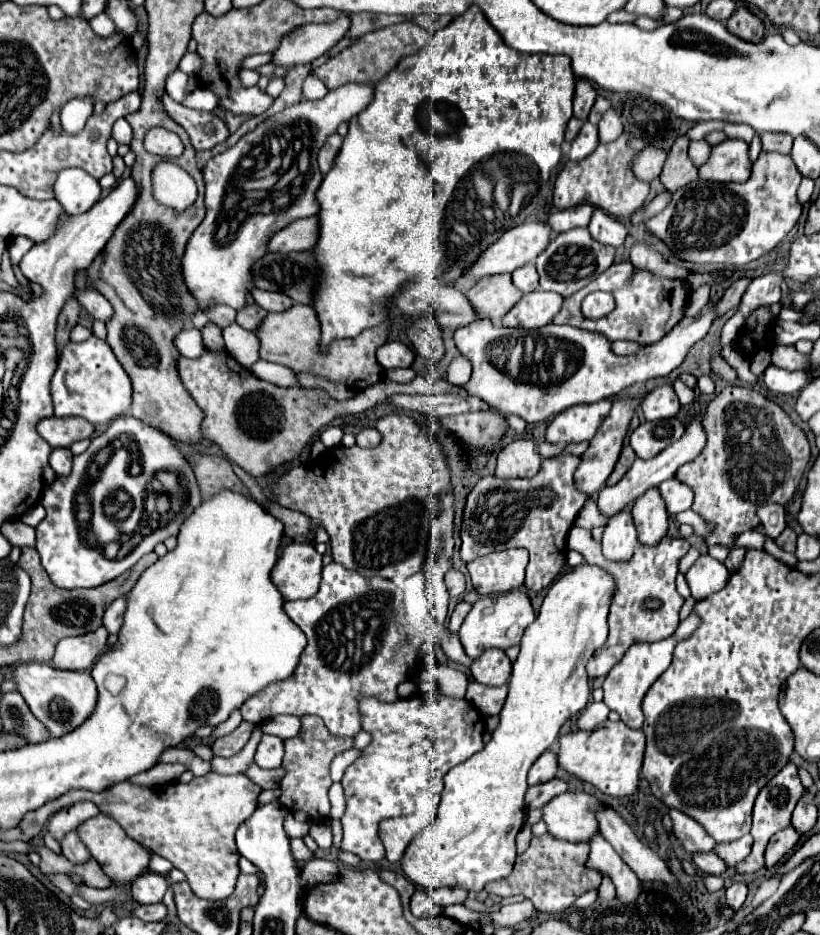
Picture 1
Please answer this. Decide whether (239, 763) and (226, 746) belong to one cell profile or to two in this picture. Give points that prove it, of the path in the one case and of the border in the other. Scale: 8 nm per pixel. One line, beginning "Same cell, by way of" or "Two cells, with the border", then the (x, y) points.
Two cells, with the border (215, 756), (230, 758), (237, 755), (251, 739), (252, 733), (257, 726)

